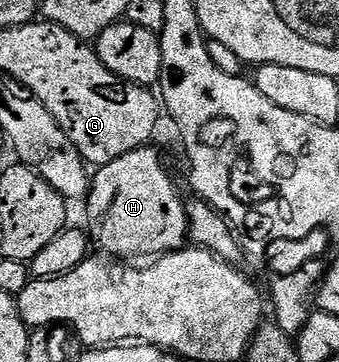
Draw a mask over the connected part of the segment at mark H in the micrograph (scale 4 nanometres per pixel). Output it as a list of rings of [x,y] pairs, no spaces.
[[[145,146],[114,162],[99,165],[86,197],[87,231],[104,252],[112,256],[153,256],[178,252],[189,239],[186,200],[180,197],[160,152]]]

